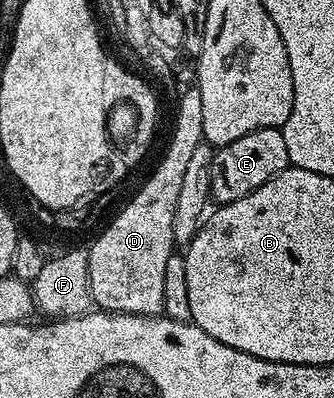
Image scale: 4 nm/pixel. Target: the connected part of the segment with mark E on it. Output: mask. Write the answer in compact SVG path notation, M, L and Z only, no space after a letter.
M260 128L251 134L243 134L243 138L235 138L235 142L220 145L213 153L211 162L211 196L218 205L230 204L251 190L259 190L263 182L267 182L284 168L290 167L287 158L287 145L283 142L280 128Z

